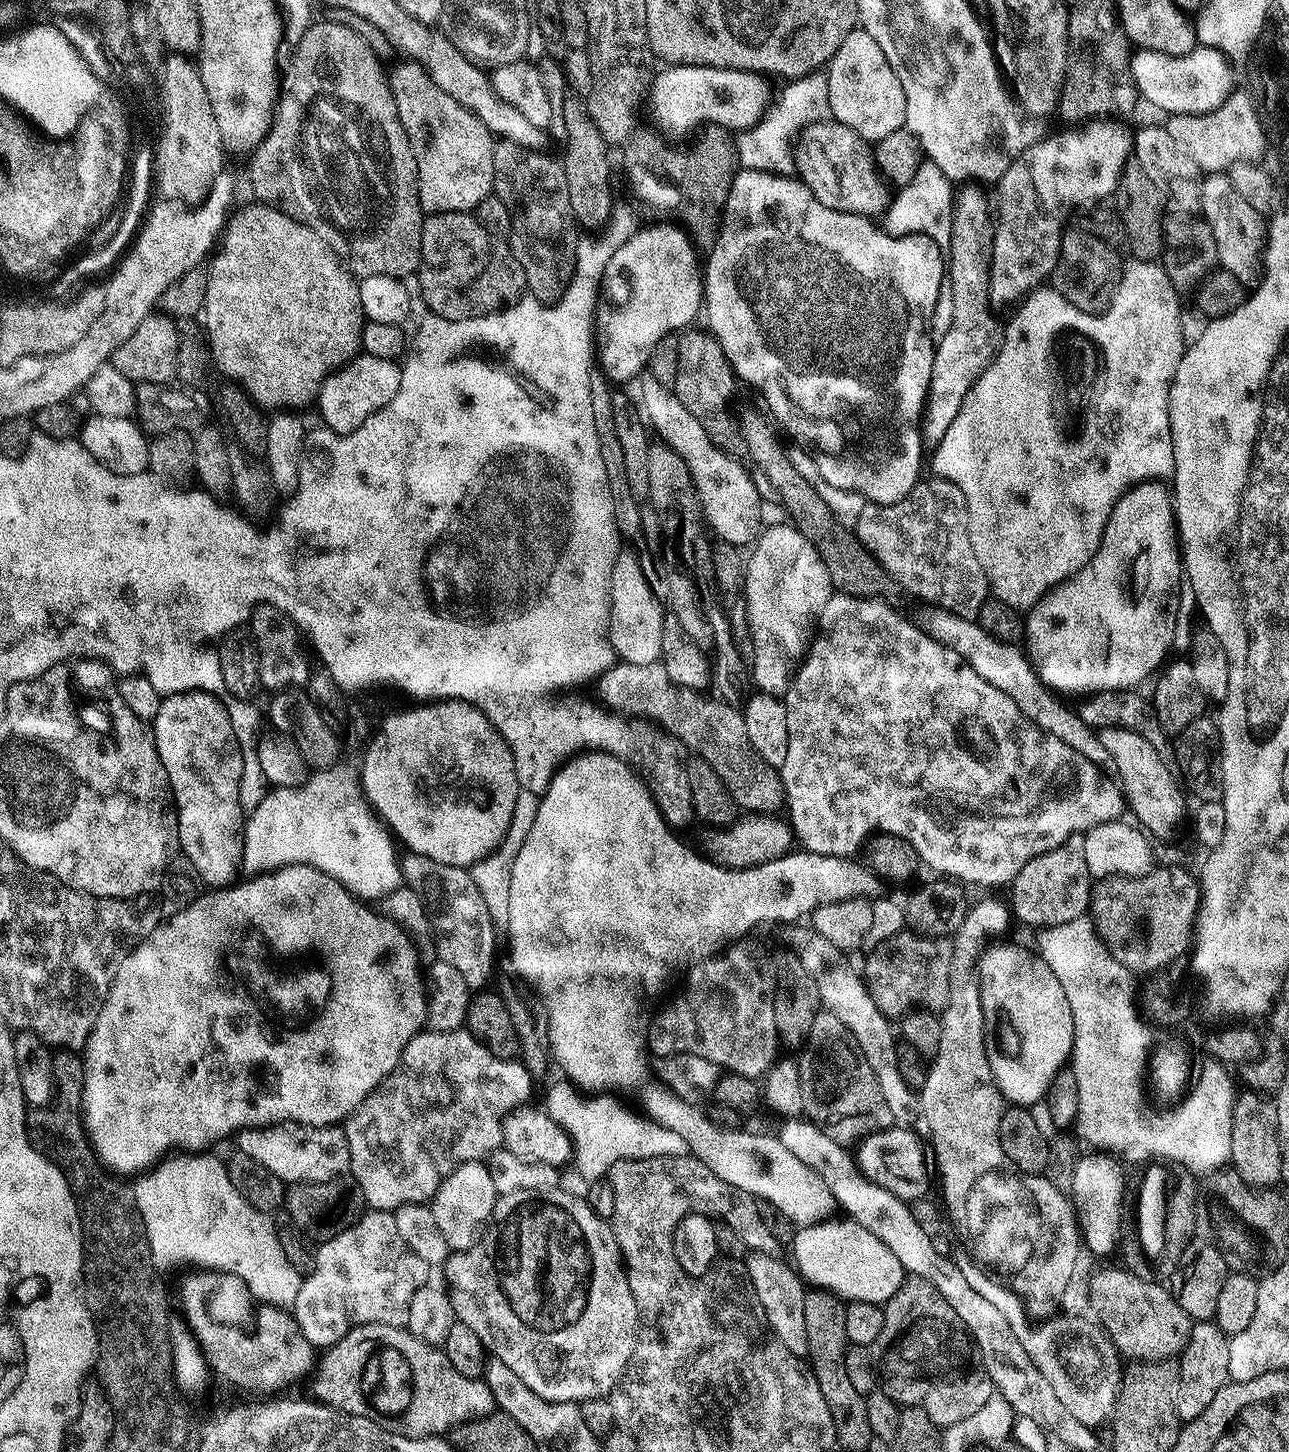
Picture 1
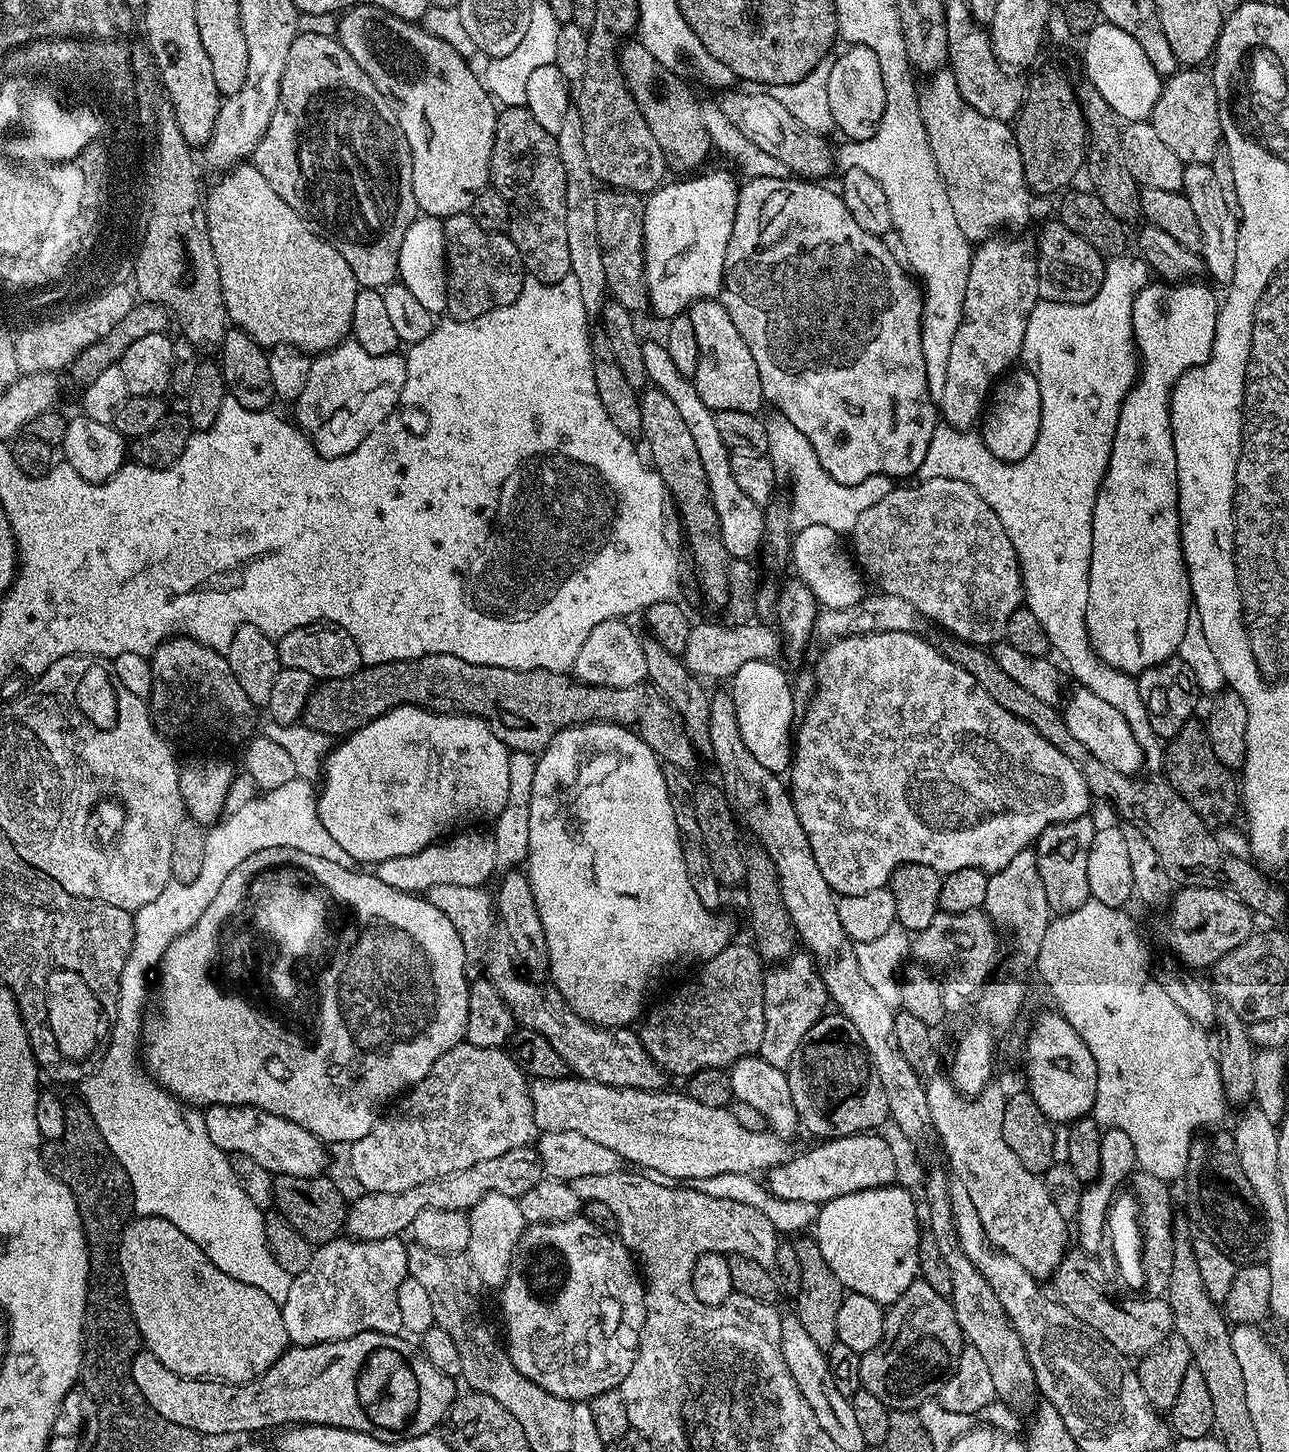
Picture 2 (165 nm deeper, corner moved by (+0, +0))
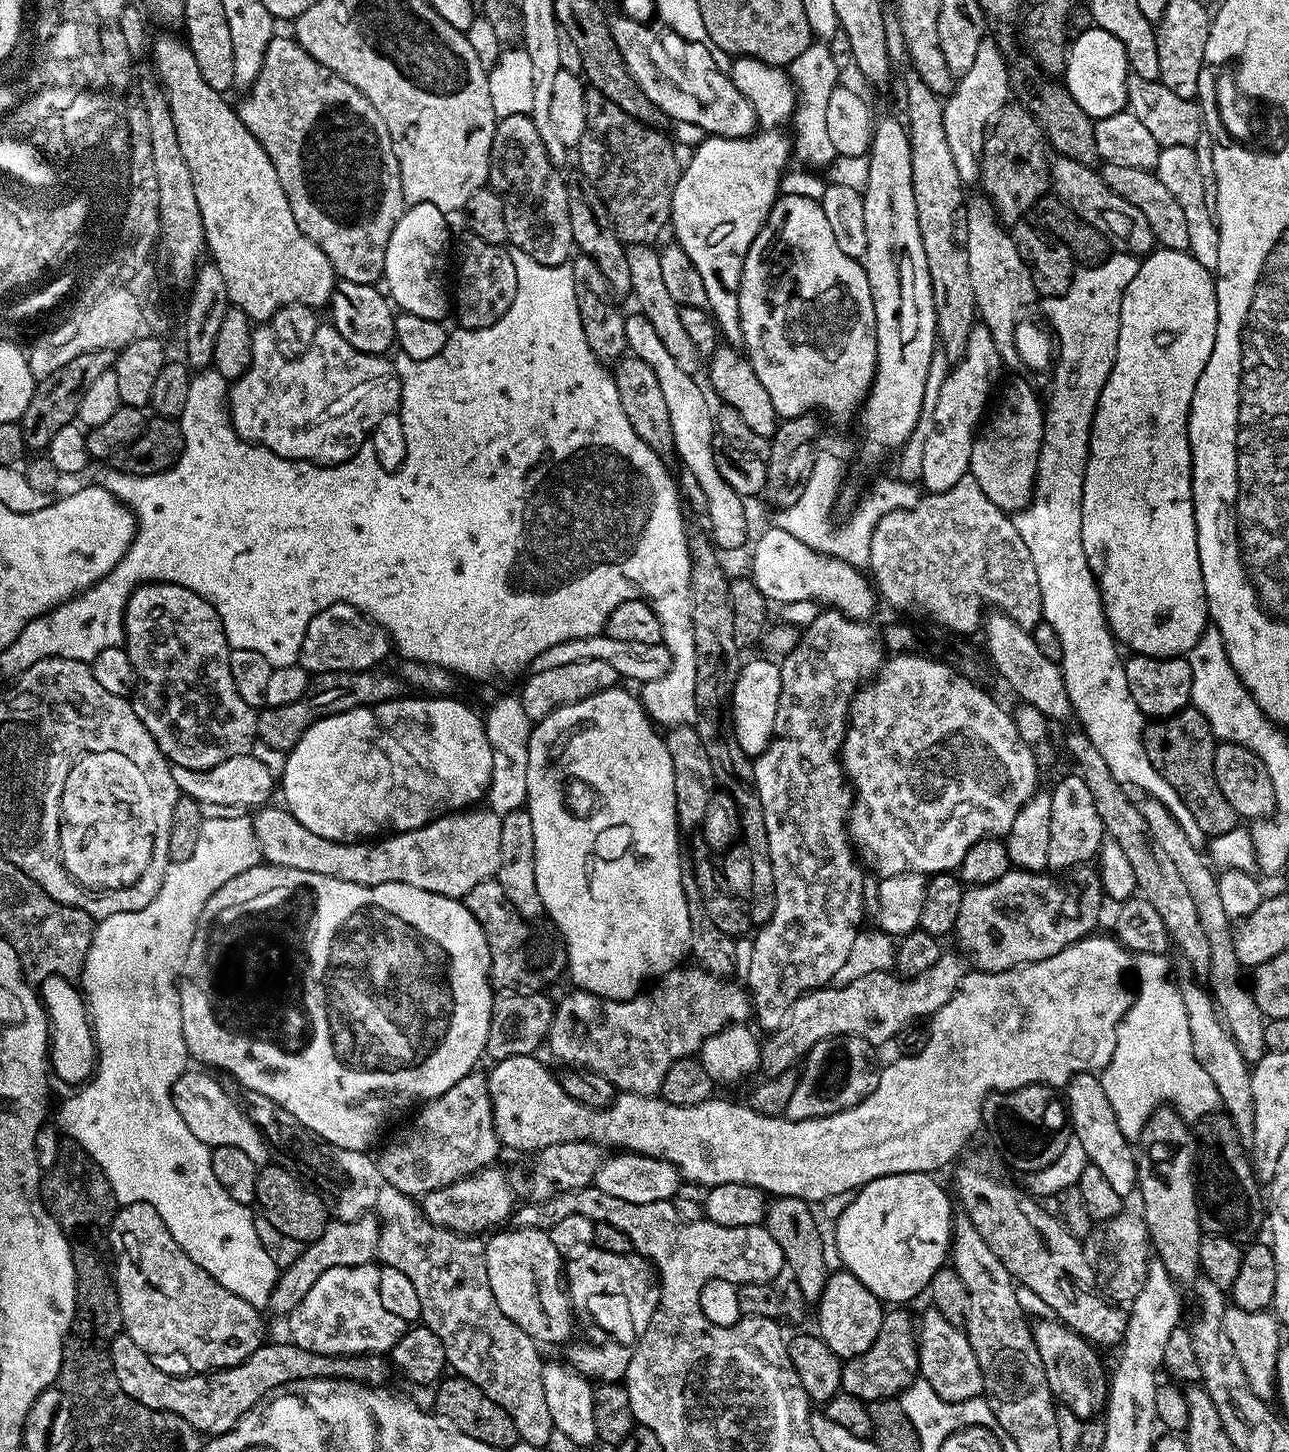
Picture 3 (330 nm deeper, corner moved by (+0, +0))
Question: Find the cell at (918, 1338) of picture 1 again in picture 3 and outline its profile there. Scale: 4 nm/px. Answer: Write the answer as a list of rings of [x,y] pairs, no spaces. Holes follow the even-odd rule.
[[[888,1310],[884,1313],[882,1330],[878,1330],[878,1338],[870,1350],[858,1354],[842,1367],[840,1387],[854,1398],[865,1402],[874,1400],[891,1400],[917,1379],[920,1371],[918,1358],[918,1328],[904,1310]]]

